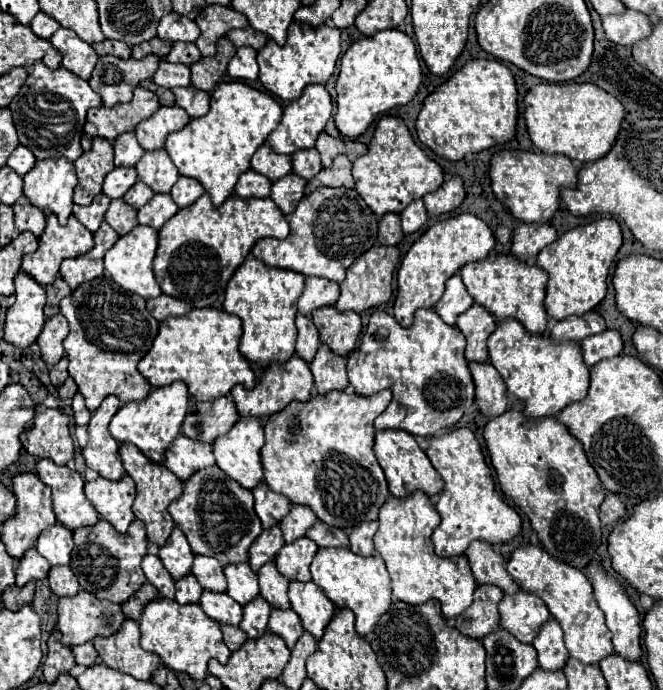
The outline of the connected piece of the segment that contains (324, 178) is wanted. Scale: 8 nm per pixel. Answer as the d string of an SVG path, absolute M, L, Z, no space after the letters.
M345 154L337 156L333 160L333 166L331 168L323 168L317 176L313 176L313 180L307 182L307 188L305 188L305 194L317 190L319 186L345 186L345 188L353 188L355 186L355 180L351 176L351 162Z

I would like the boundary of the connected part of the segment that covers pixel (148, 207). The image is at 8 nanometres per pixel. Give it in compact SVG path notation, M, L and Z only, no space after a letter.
M155 194L137 214L139 224L149 224L151 228L159 230L175 212L177 204L173 204L173 198L169 194Z

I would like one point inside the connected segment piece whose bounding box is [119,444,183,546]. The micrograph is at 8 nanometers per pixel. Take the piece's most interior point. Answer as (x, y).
(156, 487)

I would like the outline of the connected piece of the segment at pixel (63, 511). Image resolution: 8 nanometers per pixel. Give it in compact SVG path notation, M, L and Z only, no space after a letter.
M43 458L37 462L37 476L51 488L53 512L65 528L75 530L79 526L93 526L99 520L97 510L93 504L89 504L83 492L85 480L77 470L53 464L53 460Z

